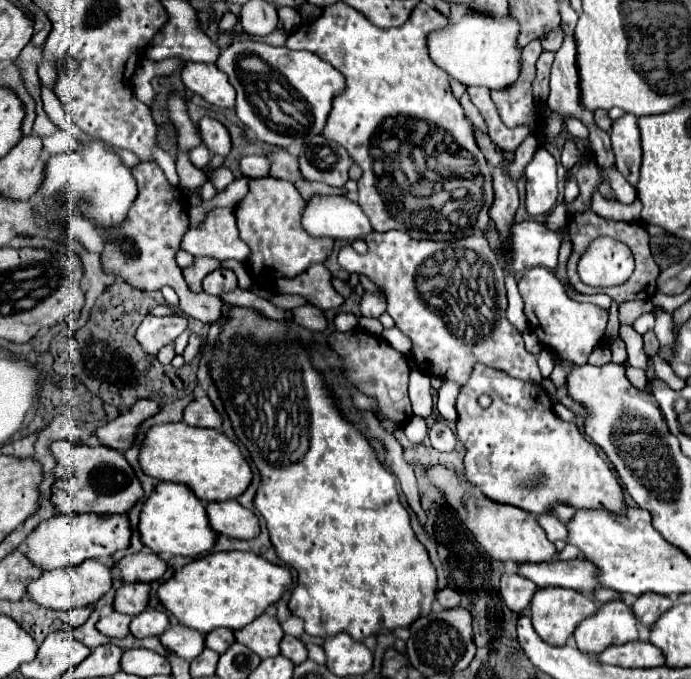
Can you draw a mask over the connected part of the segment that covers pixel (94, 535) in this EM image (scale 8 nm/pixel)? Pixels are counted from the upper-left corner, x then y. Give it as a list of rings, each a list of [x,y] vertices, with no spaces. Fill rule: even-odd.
[[[61,514],[45,520],[21,546],[27,556],[43,570],[55,570],[63,566],[77,566],[87,558],[113,556],[117,550],[125,550],[131,540],[131,524],[127,514],[121,516],[97,516],[97,514]]]

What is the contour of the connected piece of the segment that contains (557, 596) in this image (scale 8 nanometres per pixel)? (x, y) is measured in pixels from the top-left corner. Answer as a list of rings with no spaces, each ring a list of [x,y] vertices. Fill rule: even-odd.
[[[547,586],[535,592],[533,600],[531,600],[531,620],[533,620],[533,628],[535,632],[541,636],[543,642],[551,644],[551,646],[565,646],[567,638],[575,632],[575,628],[589,616],[593,616],[597,612],[597,604],[593,598],[581,594],[581,592],[573,592],[567,588],[557,588],[557,586]]]

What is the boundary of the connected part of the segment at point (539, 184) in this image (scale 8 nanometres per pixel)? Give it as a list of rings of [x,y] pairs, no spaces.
[[[539,146],[527,164],[527,212],[531,216],[547,214],[557,200],[555,158],[545,146]]]

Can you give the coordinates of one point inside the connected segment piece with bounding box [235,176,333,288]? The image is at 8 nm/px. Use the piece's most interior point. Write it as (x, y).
(268, 217)

